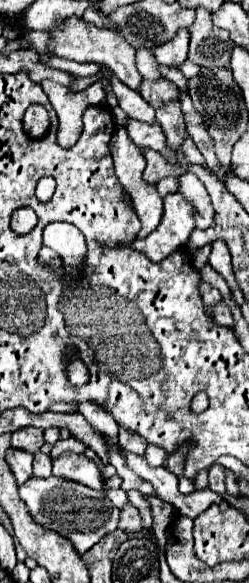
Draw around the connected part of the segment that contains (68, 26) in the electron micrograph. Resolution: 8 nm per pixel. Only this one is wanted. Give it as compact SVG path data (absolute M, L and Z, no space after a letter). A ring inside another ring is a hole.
M72 16L72 18L60 22L58 28L54 28L50 32L48 44L50 44L50 52L54 56L76 60L76 62L108 64L108 68L118 76L118 80L132 90L138 90L138 84L142 82L142 76L140 76L140 72L136 70L136 64L134 64L136 50L118 32L112 32L108 28L98 28L92 22L86 22L84 18Z

